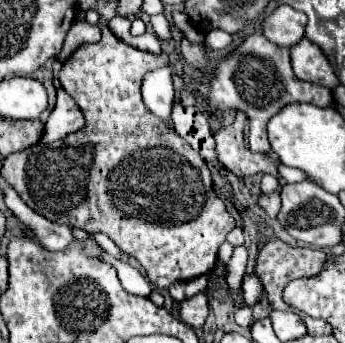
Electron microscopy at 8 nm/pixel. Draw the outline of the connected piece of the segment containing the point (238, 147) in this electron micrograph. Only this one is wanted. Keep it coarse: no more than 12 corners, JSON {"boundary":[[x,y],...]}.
{"boundary":[[245,116],[215,134],[219,160],[237,176],[271,174],[279,186],[279,156],[245,148]]}

